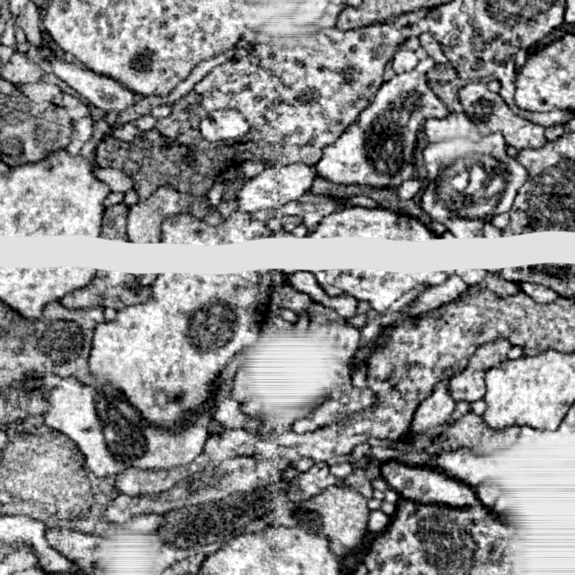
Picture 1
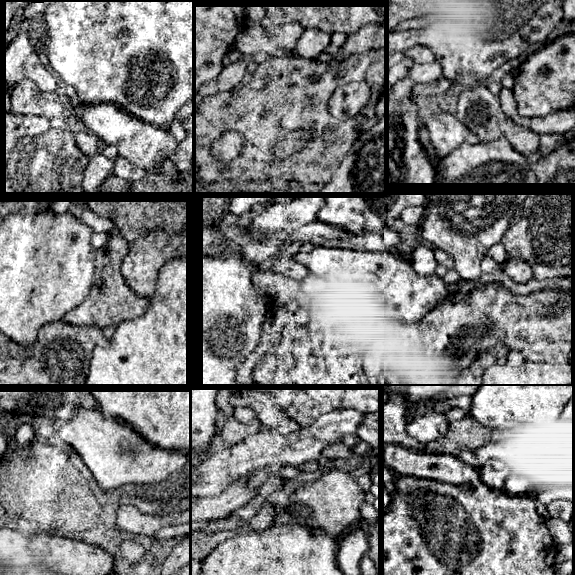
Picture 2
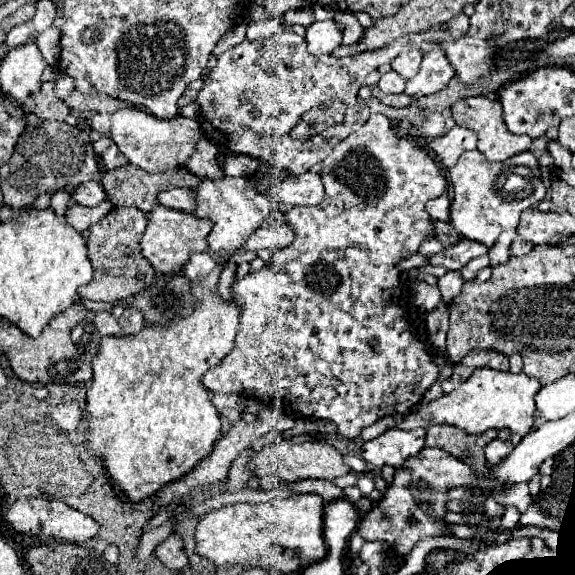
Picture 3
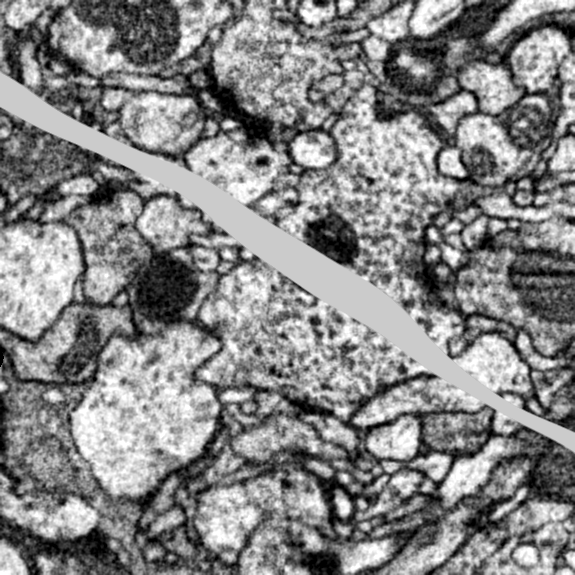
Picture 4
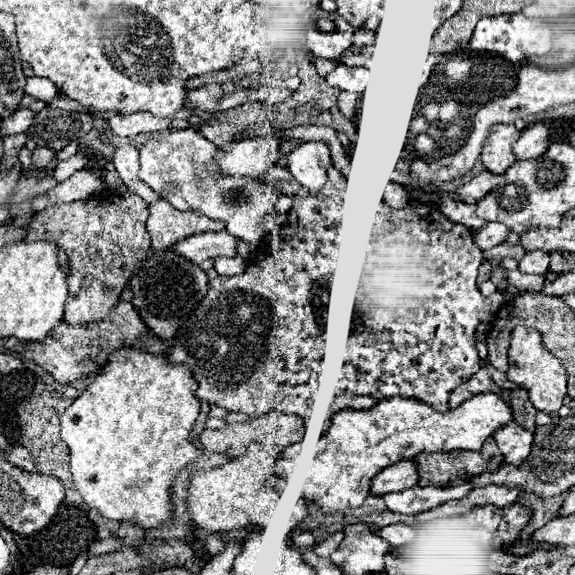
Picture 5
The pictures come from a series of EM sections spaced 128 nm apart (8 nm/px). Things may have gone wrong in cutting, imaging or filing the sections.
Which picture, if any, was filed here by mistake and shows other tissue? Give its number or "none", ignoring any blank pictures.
none

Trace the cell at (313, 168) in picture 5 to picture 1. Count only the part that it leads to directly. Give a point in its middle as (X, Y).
(277, 185)

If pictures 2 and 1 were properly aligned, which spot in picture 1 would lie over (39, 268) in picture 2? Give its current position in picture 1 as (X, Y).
(45, 225)

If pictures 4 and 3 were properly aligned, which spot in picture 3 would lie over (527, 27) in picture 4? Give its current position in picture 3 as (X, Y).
(527, 78)

